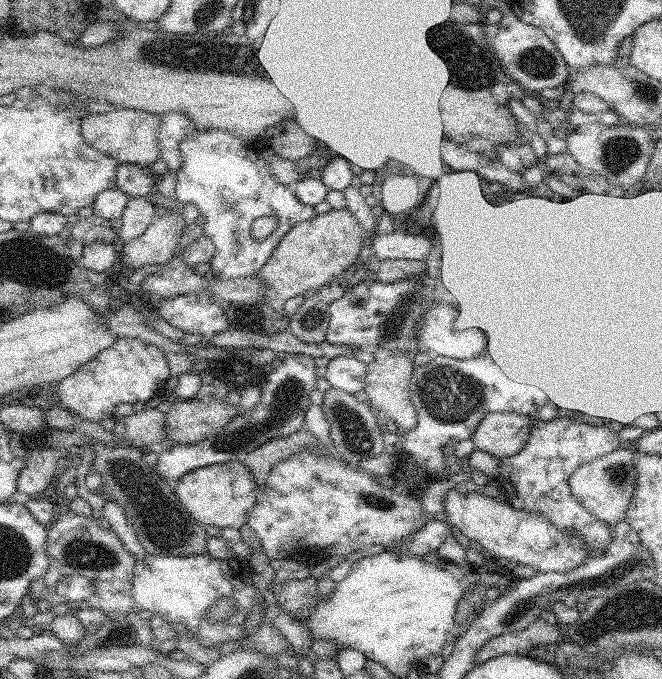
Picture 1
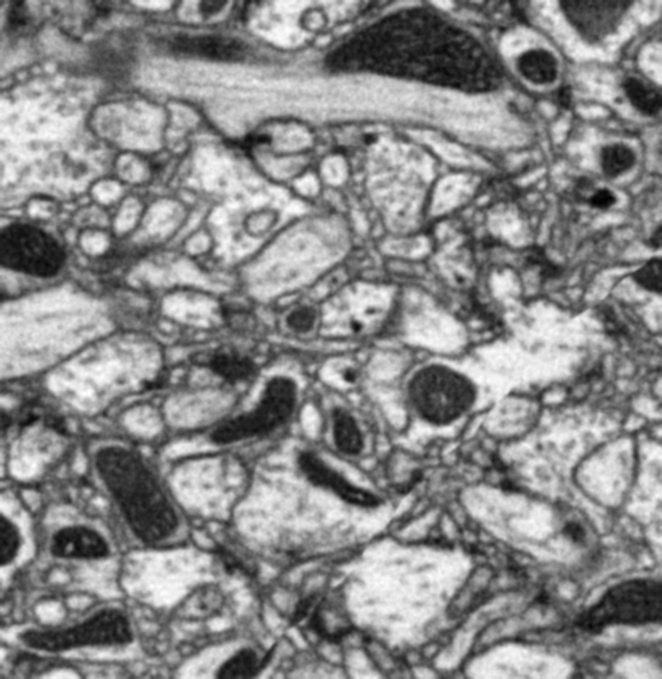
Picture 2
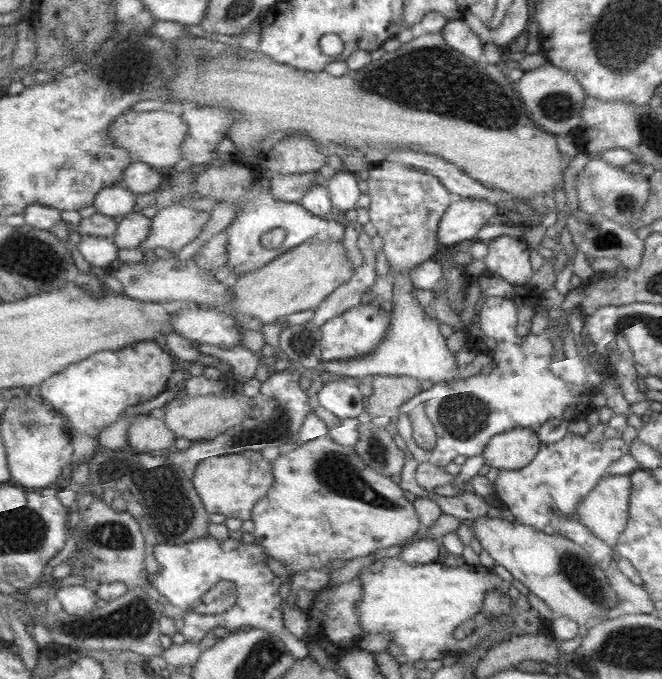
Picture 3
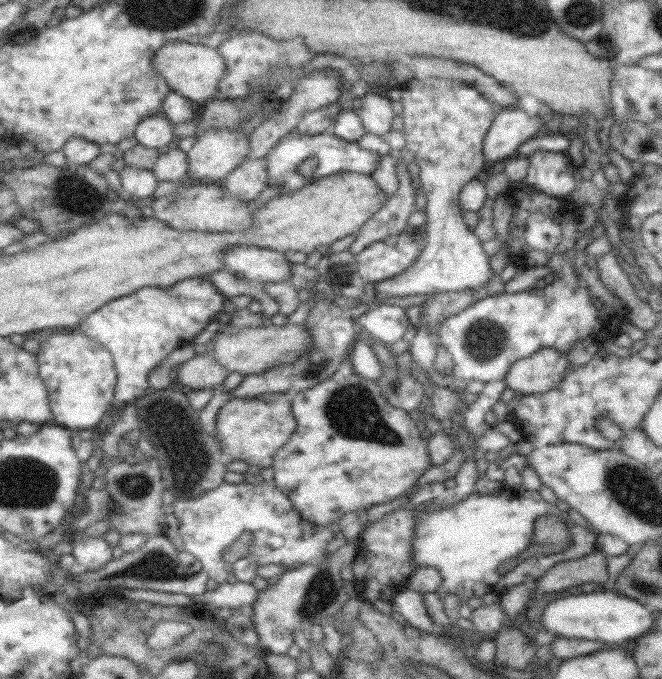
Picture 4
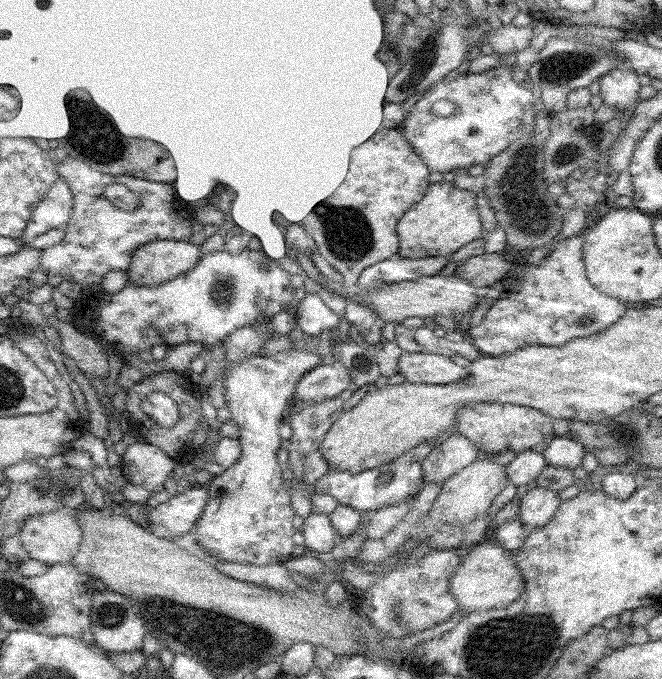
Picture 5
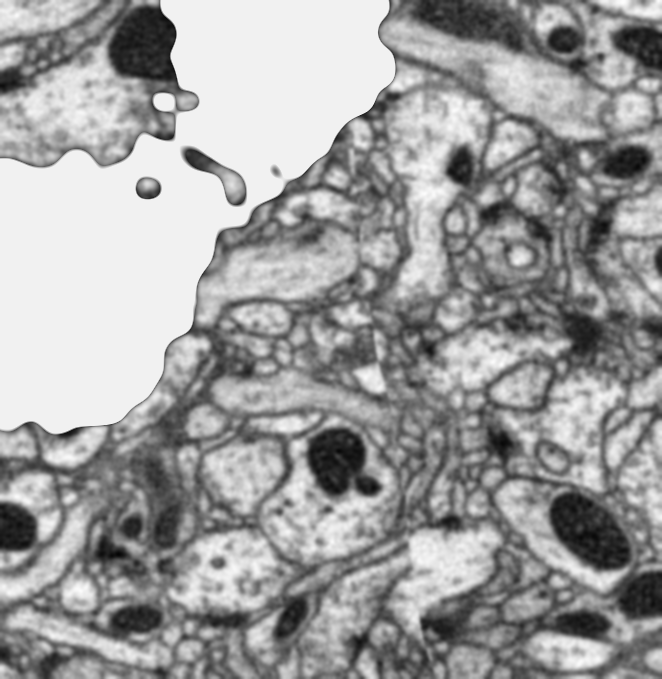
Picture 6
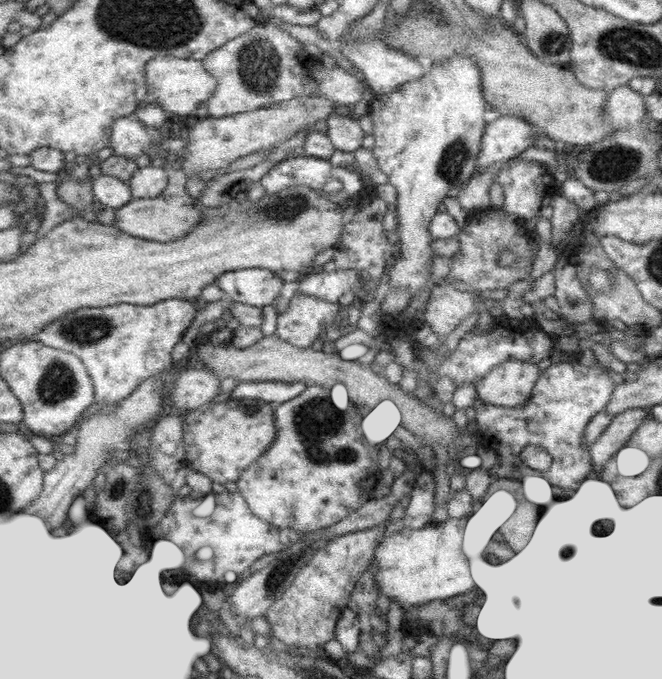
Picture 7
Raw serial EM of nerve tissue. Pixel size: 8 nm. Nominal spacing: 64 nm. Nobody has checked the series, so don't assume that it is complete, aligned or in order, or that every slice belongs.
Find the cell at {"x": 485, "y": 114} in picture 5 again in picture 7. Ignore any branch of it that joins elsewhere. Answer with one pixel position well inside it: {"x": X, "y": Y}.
{"x": 211, "y": 540}

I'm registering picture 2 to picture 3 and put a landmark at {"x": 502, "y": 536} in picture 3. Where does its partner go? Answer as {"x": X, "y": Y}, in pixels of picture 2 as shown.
{"x": 497, "y": 505}

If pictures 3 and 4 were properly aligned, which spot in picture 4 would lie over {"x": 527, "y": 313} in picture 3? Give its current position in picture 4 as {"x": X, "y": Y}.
{"x": 575, "y": 225}

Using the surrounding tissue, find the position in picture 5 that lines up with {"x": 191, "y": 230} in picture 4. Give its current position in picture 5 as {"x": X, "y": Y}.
{"x": 512, "y": 402}

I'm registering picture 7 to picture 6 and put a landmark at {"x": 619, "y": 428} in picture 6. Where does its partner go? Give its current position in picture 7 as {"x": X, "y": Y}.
{"x": 605, "y": 429}

